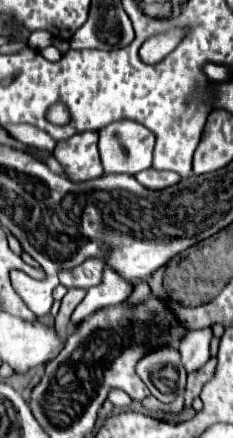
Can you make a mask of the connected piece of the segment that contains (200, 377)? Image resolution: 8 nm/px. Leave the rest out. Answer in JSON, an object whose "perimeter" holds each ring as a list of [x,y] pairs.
{"perimeter":[[[213,355],[211,361],[209,361],[201,371],[191,373],[191,375],[187,377],[187,391],[185,391],[185,407],[187,407],[187,409],[191,407],[193,399],[201,395],[201,389],[203,389],[203,385],[207,383],[207,379],[213,377],[213,369],[217,369],[217,355]]]}

